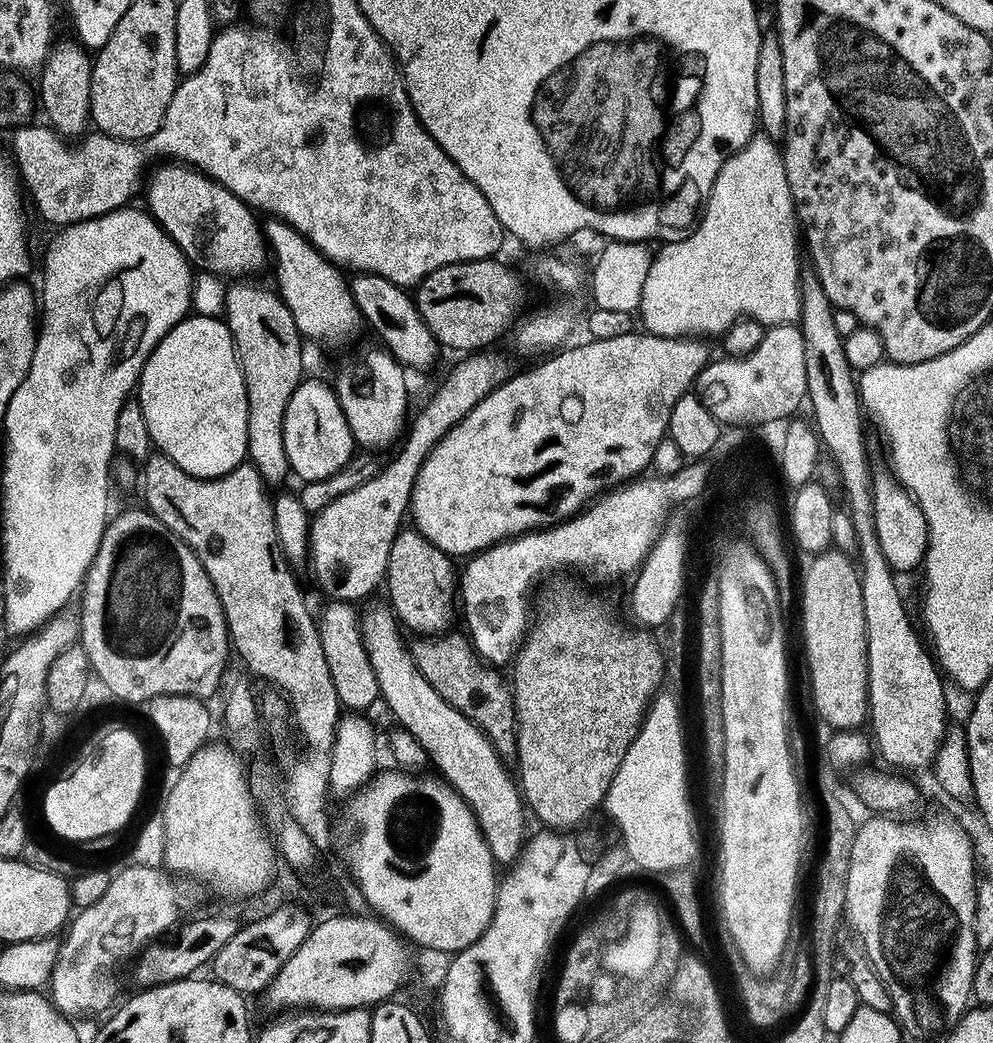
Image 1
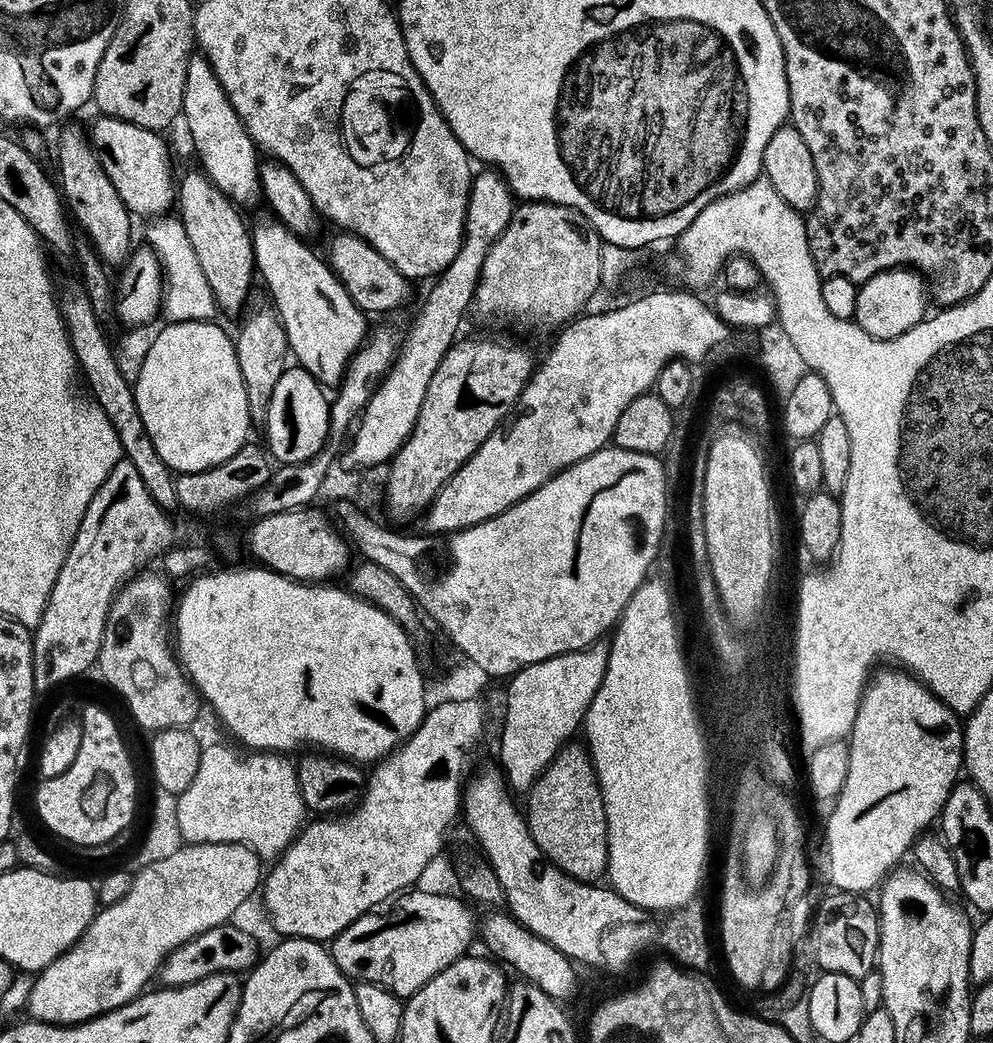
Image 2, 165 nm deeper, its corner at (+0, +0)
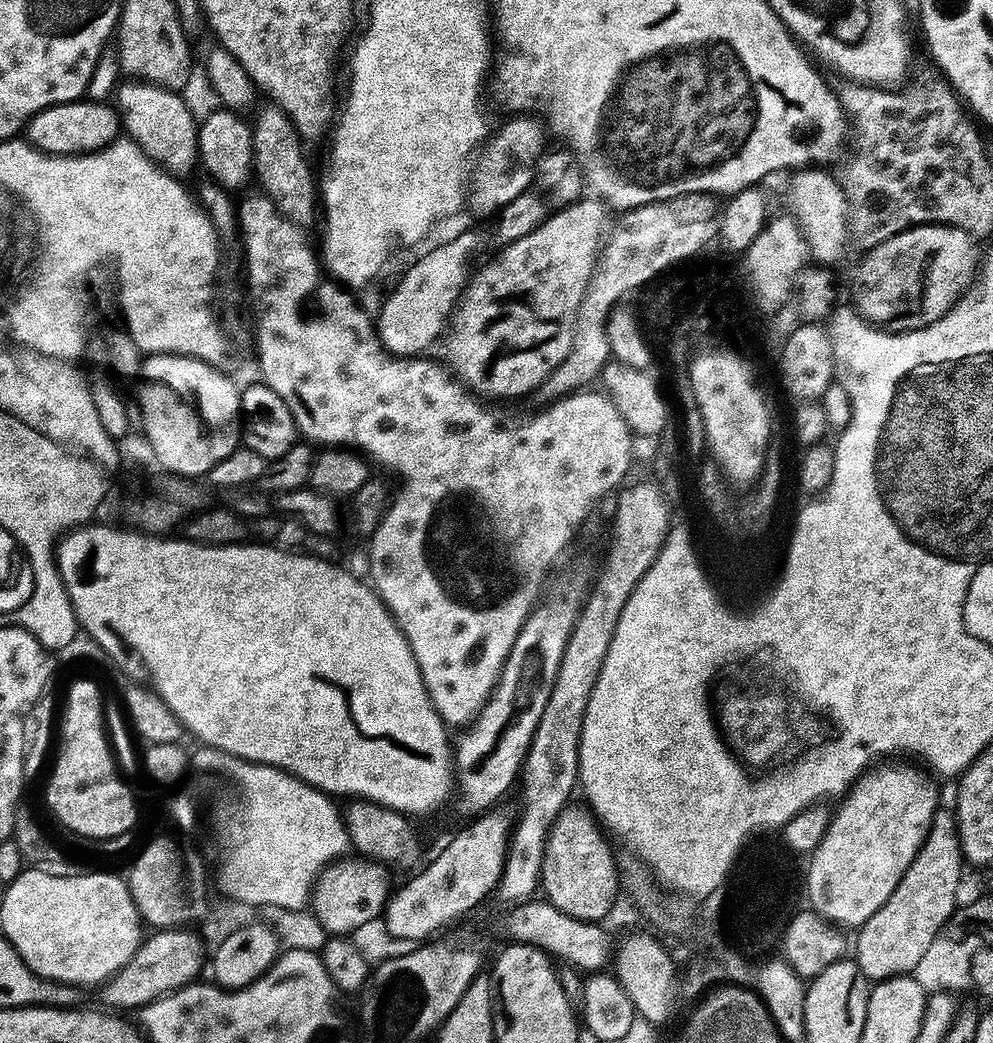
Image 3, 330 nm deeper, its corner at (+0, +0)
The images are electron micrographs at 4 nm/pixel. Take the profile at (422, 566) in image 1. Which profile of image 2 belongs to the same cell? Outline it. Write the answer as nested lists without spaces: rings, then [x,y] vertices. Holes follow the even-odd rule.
[[[462,340],[454,343],[442,358],[426,389],[416,425],[387,465],[384,504],[396,520],[419,517],[429,507],[444,484],[474,455],[487,436],[504,424],[504,415],[517,407],[520,395],[534,371],[531,354],[520,344],[503,344],[500,340]]]

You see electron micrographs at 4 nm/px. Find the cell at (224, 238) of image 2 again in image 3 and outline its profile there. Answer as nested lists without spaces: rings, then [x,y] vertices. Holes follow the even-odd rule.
[[[124,82],[114,93],[114,107],[127,139],[133,140],[161,168],[177,178],[184,178],[198,164],[198,120],[192,117],[187,102],[180,96],[183,95],[179,91],[162,88],[159,84]]]

